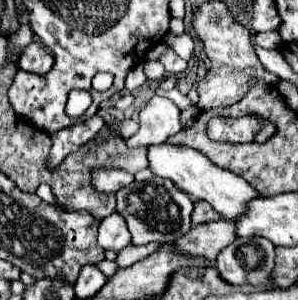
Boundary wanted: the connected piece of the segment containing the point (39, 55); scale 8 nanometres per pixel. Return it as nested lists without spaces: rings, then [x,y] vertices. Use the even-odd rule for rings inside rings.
[[[34,41],[30,43],[22,55],[20,55],[20,61],[18,61],[18,67],[22,71],[28,71],[28,73],[36,73],[36,75],[46,75],[54,65],[54,57],[44,49],[42,43]]]

